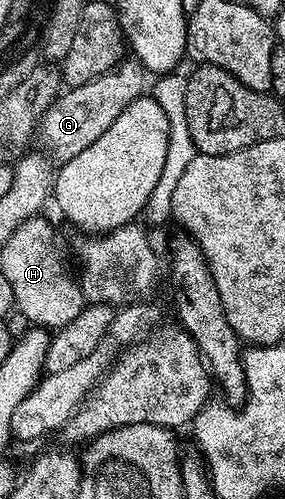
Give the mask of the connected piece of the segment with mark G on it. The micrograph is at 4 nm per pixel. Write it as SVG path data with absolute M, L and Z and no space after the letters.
M127 58L112 72L101 74L93 82L67 88L45 110L37 129L38 143L43 143L42 147L52 157L55 155L59 162L71 160L81 154L81 150L93 146L93 142L97 142L97 138L101 138L101 134L105 134L105 130L109 130L109 126L117 122L117 117L121 115L121 110L125 110L125 106L144 95L143 76L145 77L143 65L134 58Z

